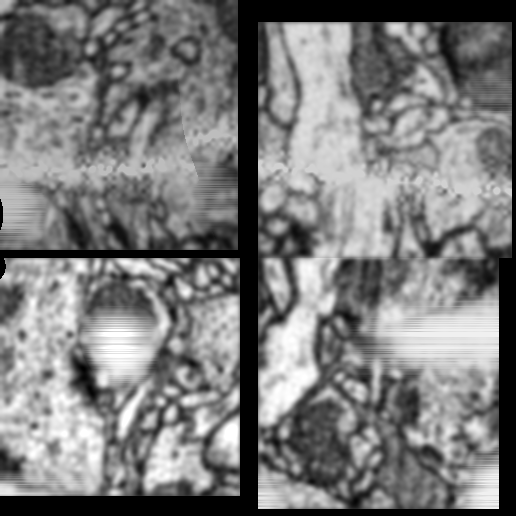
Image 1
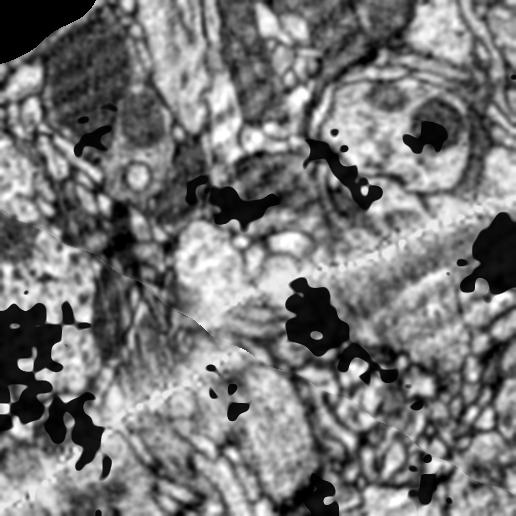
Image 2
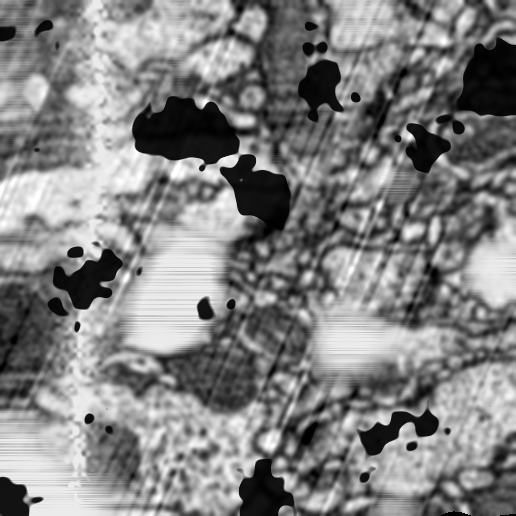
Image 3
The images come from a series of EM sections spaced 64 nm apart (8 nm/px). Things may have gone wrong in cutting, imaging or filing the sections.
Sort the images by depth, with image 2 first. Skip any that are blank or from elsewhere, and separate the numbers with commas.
2, 3, 1

